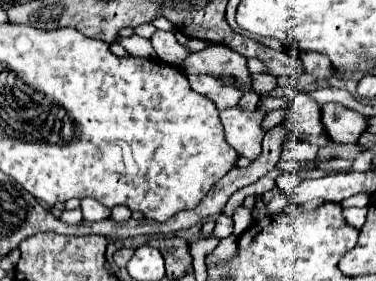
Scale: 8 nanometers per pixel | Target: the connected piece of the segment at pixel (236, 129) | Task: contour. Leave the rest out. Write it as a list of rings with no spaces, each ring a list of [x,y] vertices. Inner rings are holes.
[[[240,105],[228,107],[220,111],[220,121],[224,125],[226,141],[244,157],[254,159],[260,153],[262,139],[266,131],[262,129],[266,113],[258,107],[254,111],[246,111]]]

